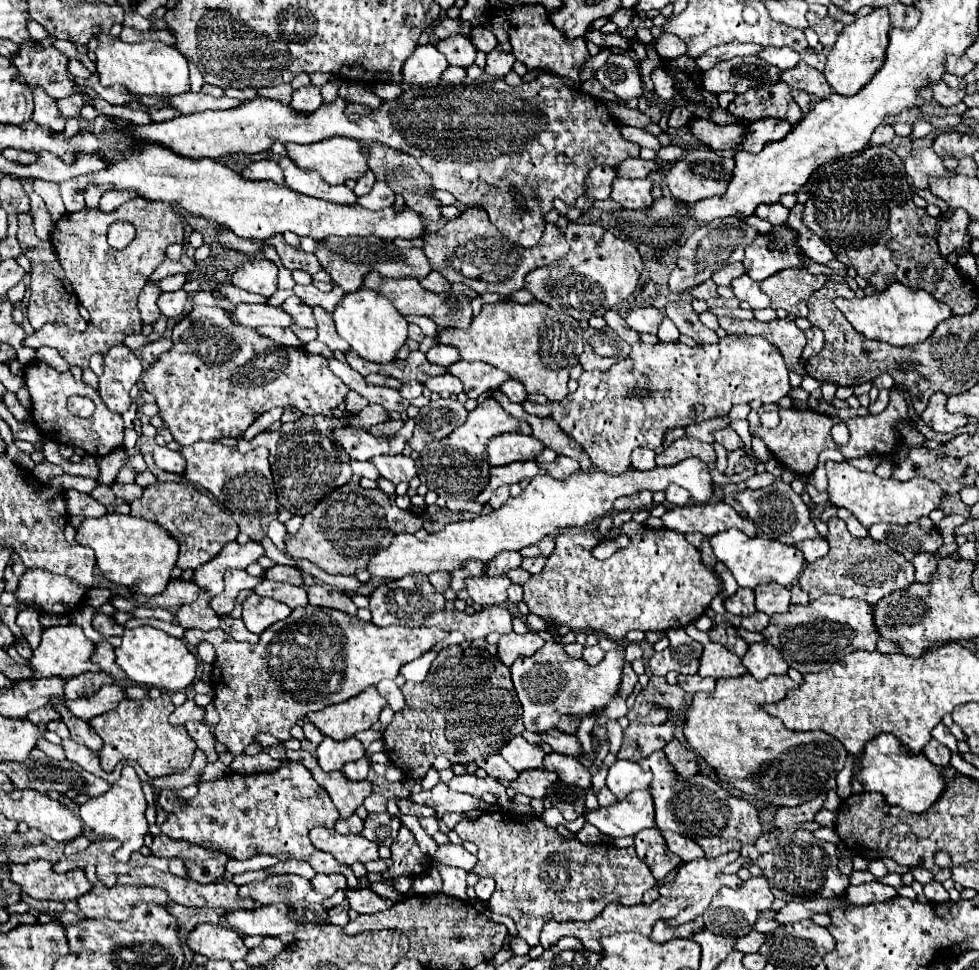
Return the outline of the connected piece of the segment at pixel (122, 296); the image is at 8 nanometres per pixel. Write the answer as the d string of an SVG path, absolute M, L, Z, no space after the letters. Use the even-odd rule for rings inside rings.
M131 200L121 204L113 214L103 214L101 210L81 210L75 214L65 214L53 228L51 234L51 242L53 248L61 260L61 266L67 274L67 280L73 284L75 294L79 298L79 302L89 310L91 320L85 332L74 332L69 327L57 326L55 324L46 324L35 334L27 336L23 344L31 346L31 348L41 348L41 346L51 346L55 348L71 366L79 366L79 368L87 368L89 366L89 358L93 354L105 354L109 352L109 348L121 344L125 340L125 336L129 334L141 334L141 316L137 310L137 296L139 292L145 288L145 284L149 282L151 272L155 270L165 260L165 250L171 244L183 242L183 224L181 218L173 212L171 204L149 204L149 200ZM113 222L129 222L135 228L135 238L129 242L127 248L123 250L115 250L109 246L107 242L107 230Z

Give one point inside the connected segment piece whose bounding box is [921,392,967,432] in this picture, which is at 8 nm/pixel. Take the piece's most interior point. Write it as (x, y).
(937, 416)

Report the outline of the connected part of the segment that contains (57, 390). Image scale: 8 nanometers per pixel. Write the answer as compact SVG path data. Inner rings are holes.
M35 360L25 368L25 384L27 384L27 390L31 394L31 402L33 402L35 426L41 432L45 432L45 436L51 438L53 442L81 448L91 456L107 456L115 448L123 446L123 418L117 416L115 412L109 412L109 408L105 408L105 404L101 402L101 396L99 396L97 390L93 390L91 386L87 386L83 382L75 382L71 372L57 372L51 366ZM73 394L87 396L95 402L95 412L89 420L73 416L65 408L67 398L73 396Z

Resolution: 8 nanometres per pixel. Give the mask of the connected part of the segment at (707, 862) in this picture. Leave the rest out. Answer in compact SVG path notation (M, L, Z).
M727 852L717 858L701 858L701 860L693 860L693 862L683 864L679 868L673 884L683 886L683 894L691 898L691 904L685 910L681 910L673 920L667 920L667 924L679 926L679 924L691 922L697 916L701 916L709 908L713 896L723 886L741 888L743 880L737 874L723 872L725 864L733 862L737 856L739 854L735 854L735 852Z

